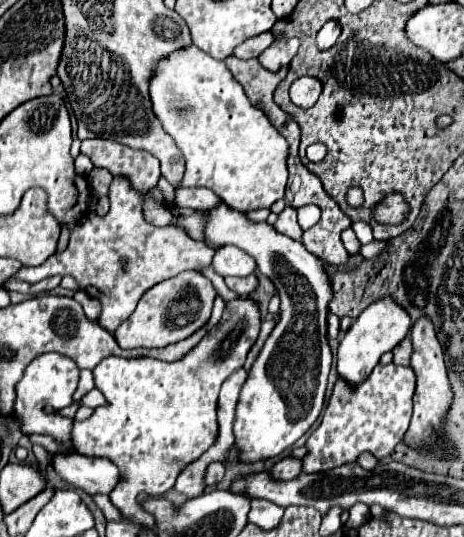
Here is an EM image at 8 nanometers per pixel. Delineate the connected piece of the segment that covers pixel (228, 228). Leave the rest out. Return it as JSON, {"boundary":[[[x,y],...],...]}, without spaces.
{"boundary":[[[223,201],[205,215],[205,241],[217,247],[237,245],[243,249],[257,261],[259,271],[277,285],[277,295],[281,297],[279,315],[283,313],[283,317],[277,315],[277,325],[243,385],[233,423],[241,461],[275,457],[307,433],[323,407],[327,375],[331,369],[327,315],[333,287],[329,285],[329,273],[325,263],[309,253],[301,241],[285,237],[267,221],[255,223],[247,219],[245,213],[229,209]]]}

